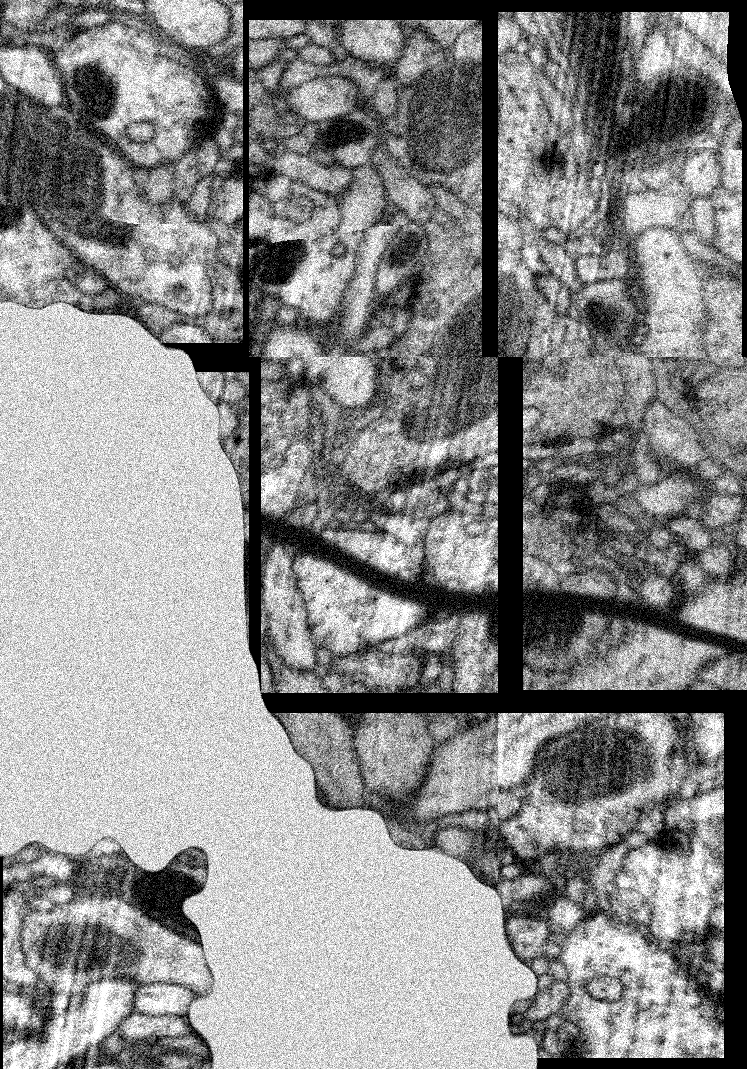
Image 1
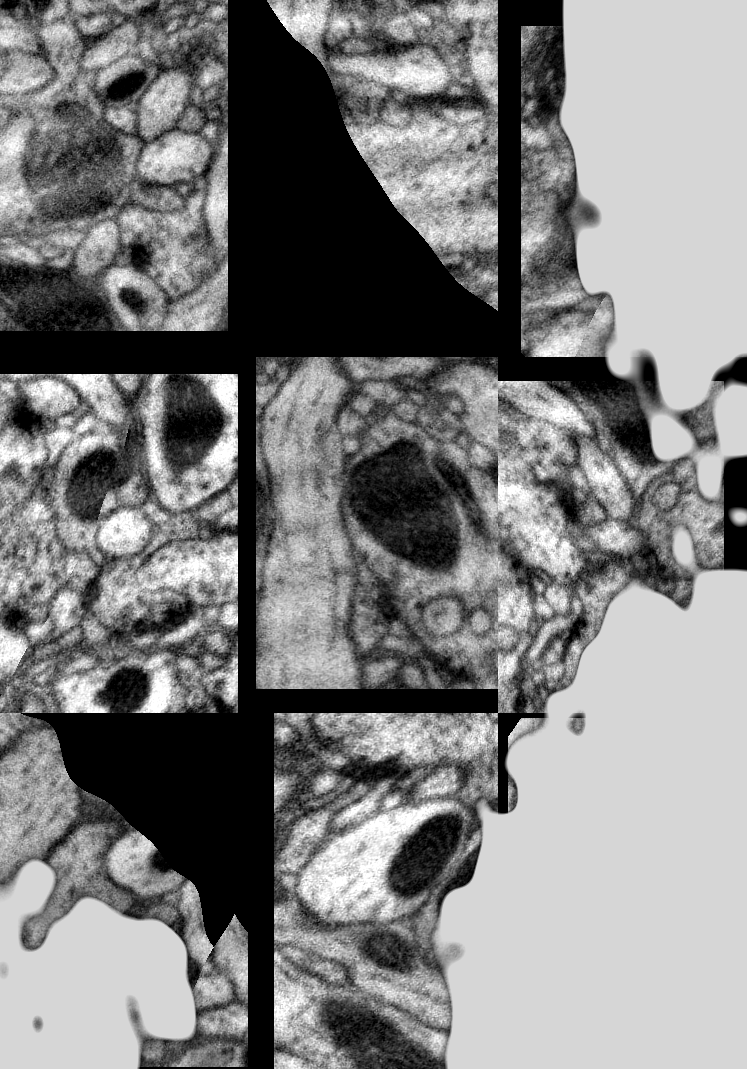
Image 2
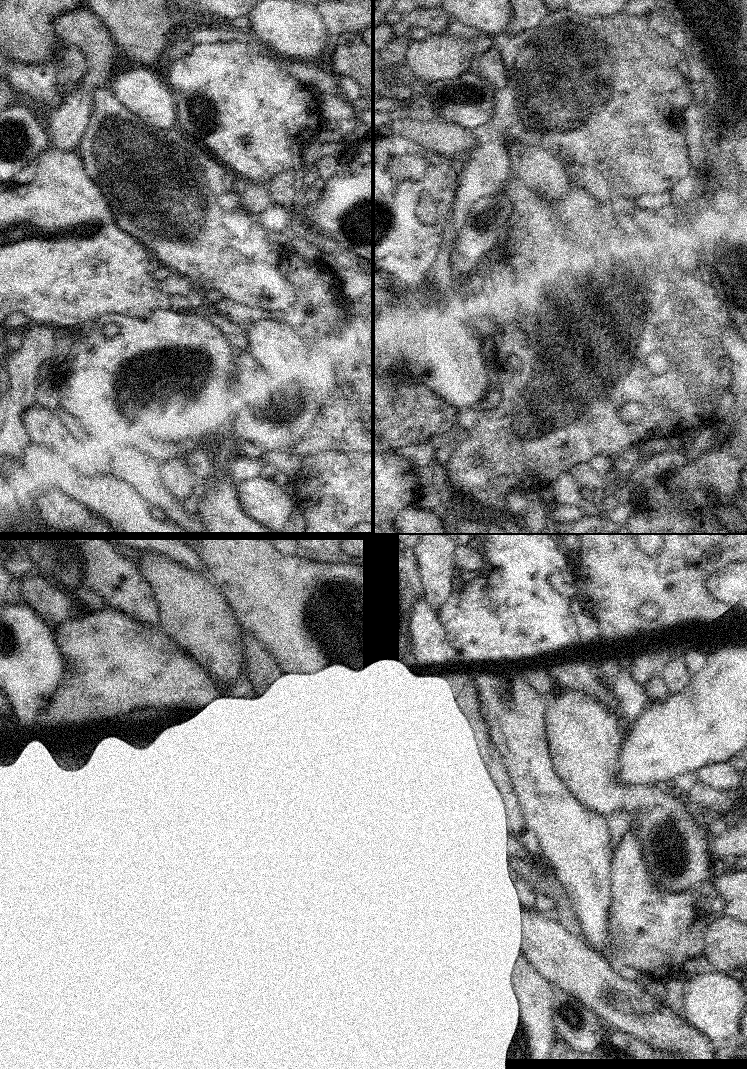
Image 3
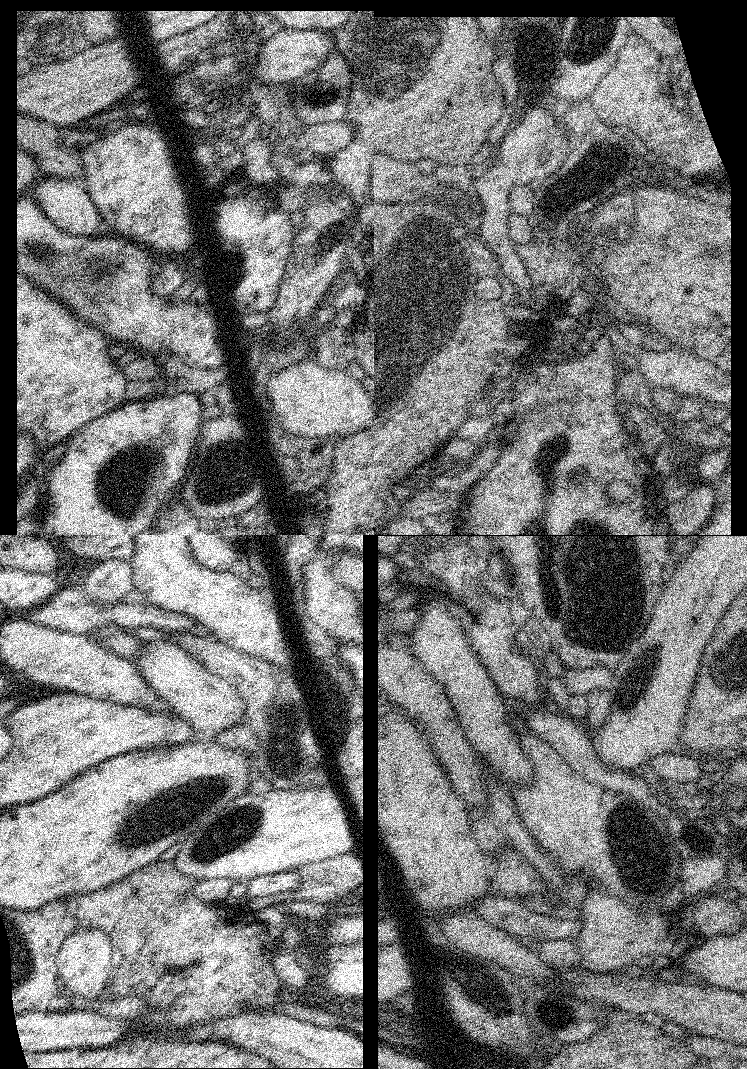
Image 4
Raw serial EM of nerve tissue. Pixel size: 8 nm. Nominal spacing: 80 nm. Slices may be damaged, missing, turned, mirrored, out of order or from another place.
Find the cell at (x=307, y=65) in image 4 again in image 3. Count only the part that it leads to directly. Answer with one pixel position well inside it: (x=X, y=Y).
(x=441, y=57)

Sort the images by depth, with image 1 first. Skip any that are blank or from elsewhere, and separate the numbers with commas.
1, 3, 2, 4

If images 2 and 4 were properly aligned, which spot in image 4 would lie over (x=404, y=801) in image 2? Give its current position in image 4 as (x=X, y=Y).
(x=219, y=889)

